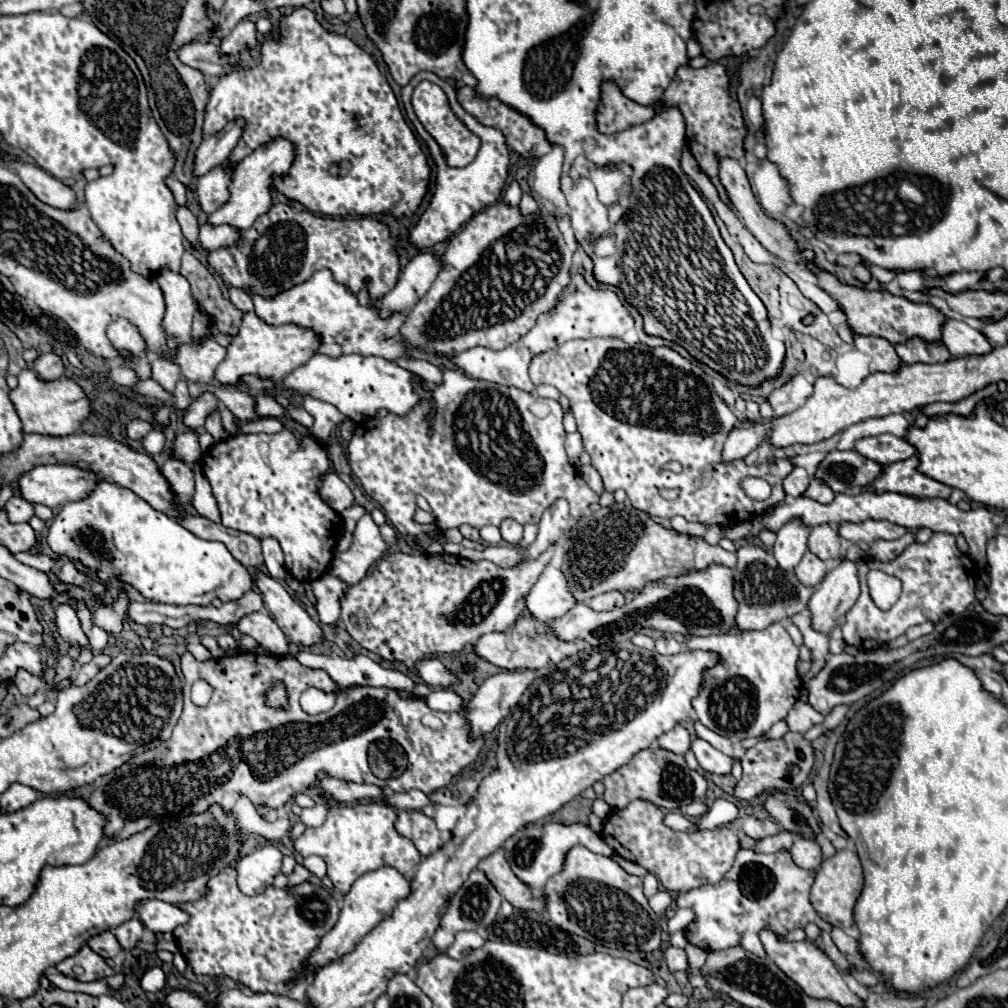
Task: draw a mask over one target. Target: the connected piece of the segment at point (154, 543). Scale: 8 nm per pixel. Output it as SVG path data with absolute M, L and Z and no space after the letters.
M99 480L93 492L81 502L69 502L61 508L61 512L53 518L47 534L49 548L59 556L69 556L79 560L87 570L95 570L101 582L109 582L111 574L135 586L147 600L175 604L175 606L209 606L213 598L221 602L239 600L245 592L255 586L251 572L239 562L233 560L231 552L221 542L209 542L197 538L193 532L185 530L177 520L157 512L145 500L141 500L133 490L121 488L113 482Z

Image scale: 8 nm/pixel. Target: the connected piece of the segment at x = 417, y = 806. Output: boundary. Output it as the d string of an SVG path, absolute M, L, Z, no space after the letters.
M409 790L409 792L401 792L401 794L389 792L389 794L383 794L381 800L399 810L403 810L403 808L405 810L421 810L425 806L431 806L431 800L421 790Z

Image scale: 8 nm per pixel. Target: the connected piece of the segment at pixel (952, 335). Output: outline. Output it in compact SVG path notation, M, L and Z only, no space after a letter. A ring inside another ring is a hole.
M953 318L943 326L943 344L953 356L983 356L991 352L991 342L979 328Z

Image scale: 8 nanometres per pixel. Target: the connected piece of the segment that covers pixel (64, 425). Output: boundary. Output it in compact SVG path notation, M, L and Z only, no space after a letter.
M25 368L19 376L19 384L9 392L13 406L23 422L25 434L43 434L43 436L69 436L77 432L79 424L87 418L91 404L83 390L69 378L43 382L33 370Z

